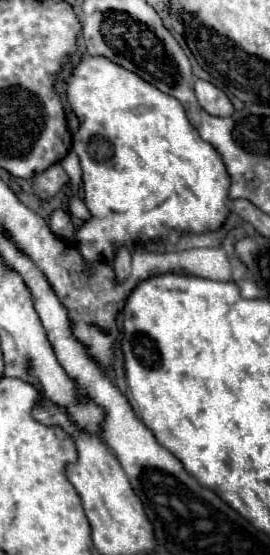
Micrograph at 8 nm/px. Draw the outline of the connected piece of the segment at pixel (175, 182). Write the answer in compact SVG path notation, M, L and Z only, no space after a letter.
M82 56L76 66L72 68L68 80L66 80L66 96L68 102L74 110L74 114L80 120L80 128L74 134L74 152L80 158L80 166L82 166L82 180L84 180L84 202L88 206L88 210L92 212L92 218L88 222L84 222L84 226L76 232L76 242L78 248L82 248L82 256L86 256L86 260L98 260L98 256L106 256L106 260L114 260L114 252L118 246L126 244L128 240L140 240L140 242L148 242L148 240L158 240L164 238L170 230L180 228L184 232L206 232L206 230L218 230L226 216L228 216L228 196L226 196L226 184L230 184L230 180L226 180L226 168L222 168L222 158L218 156L218 152L214 152L212 144L206 144L200 136L198 130L190 124L190 120L186 118L186 112L182 108L182 104L174 98L168 96L164 92L160 92L156 86L148 84L146 80L142 80L138 74L110 62L104 56Z

